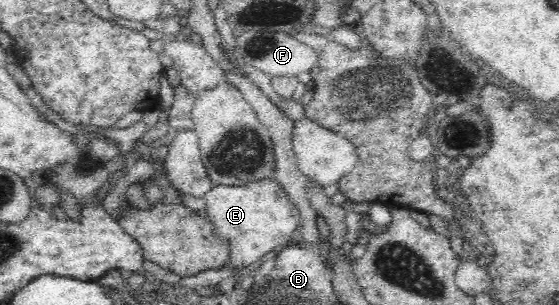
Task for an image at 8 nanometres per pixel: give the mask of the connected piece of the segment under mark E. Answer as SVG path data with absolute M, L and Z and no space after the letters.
M276 179L259 180L248 185L217 185L206 194L206 217L219 234L226 236L231 249L229 265L237 269L247 268L275 247L287 245L301 222L300 211Z

